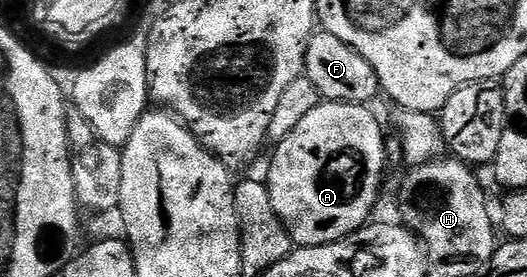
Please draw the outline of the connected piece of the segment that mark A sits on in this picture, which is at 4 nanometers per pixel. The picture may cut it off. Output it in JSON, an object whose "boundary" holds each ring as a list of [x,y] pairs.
{"boundary":[[[323,100],[282,141],[277,142],[274,158],[270,161],[270,174],[264,177],[272,195],[272,207],[284,223],[291,242],[307,249],[331,245],[345,237],[351,237],[371,220],[370,212],[378,201],[378,188],[382,185],[382,172],[386,169],[387,134],[382,134],[382,125],[365,105],[349,105],[339,101]]]}

